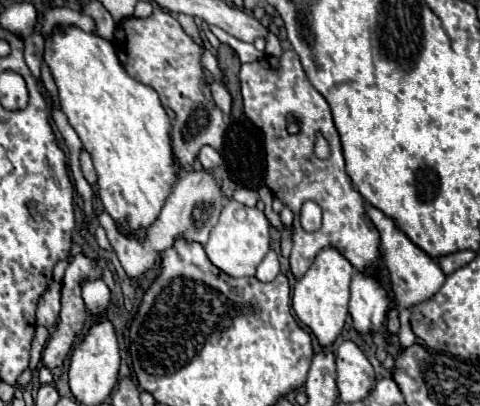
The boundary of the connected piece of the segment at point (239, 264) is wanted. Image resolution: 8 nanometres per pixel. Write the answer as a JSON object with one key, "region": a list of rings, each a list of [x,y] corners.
{"region":[[[230,199],[218,219],[218,225],[210,231],[210,239],[204,245],[204,251],[214,267],[224,271],[230,277],[250,277],[256,273],[256,267],[270,251],[270,225],[262,211],[256,207],[246,207]]]}

